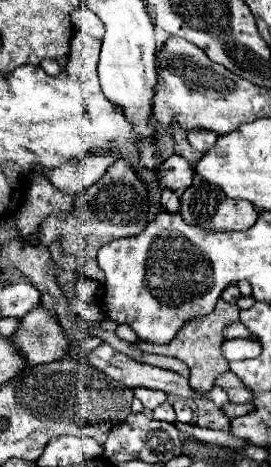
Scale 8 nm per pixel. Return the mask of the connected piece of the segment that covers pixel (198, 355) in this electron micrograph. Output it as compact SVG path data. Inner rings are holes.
M219 299L219 303L217 303L217 307L215 307L213 313L187 321L187 325L183 325L179 329L179 333L175 335L173 341L169 341L165 345L157 345L157 343L149 343L149 341L137 341L135 349L139 349L141 353L169 355L169 357L181 359L183 363L187 363L187 367L191 371L191 375L189 375L191 387L197 389L197 391L207 391L209 387L213 387L213 381L215 381L215 377L219 373L229 371L229 363L223 357L223 353L221 353L221 345L225 343L223 331L225 331L225 327L229 327L229 325L233 325L233 323L239 321L239 311L241 309L237 305L227 305L227 303L223 303Z

